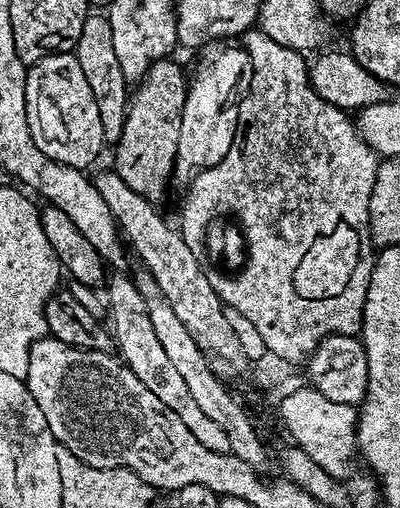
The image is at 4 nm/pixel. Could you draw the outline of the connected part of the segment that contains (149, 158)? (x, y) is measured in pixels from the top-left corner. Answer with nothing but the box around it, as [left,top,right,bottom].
[114,59,189,202]

